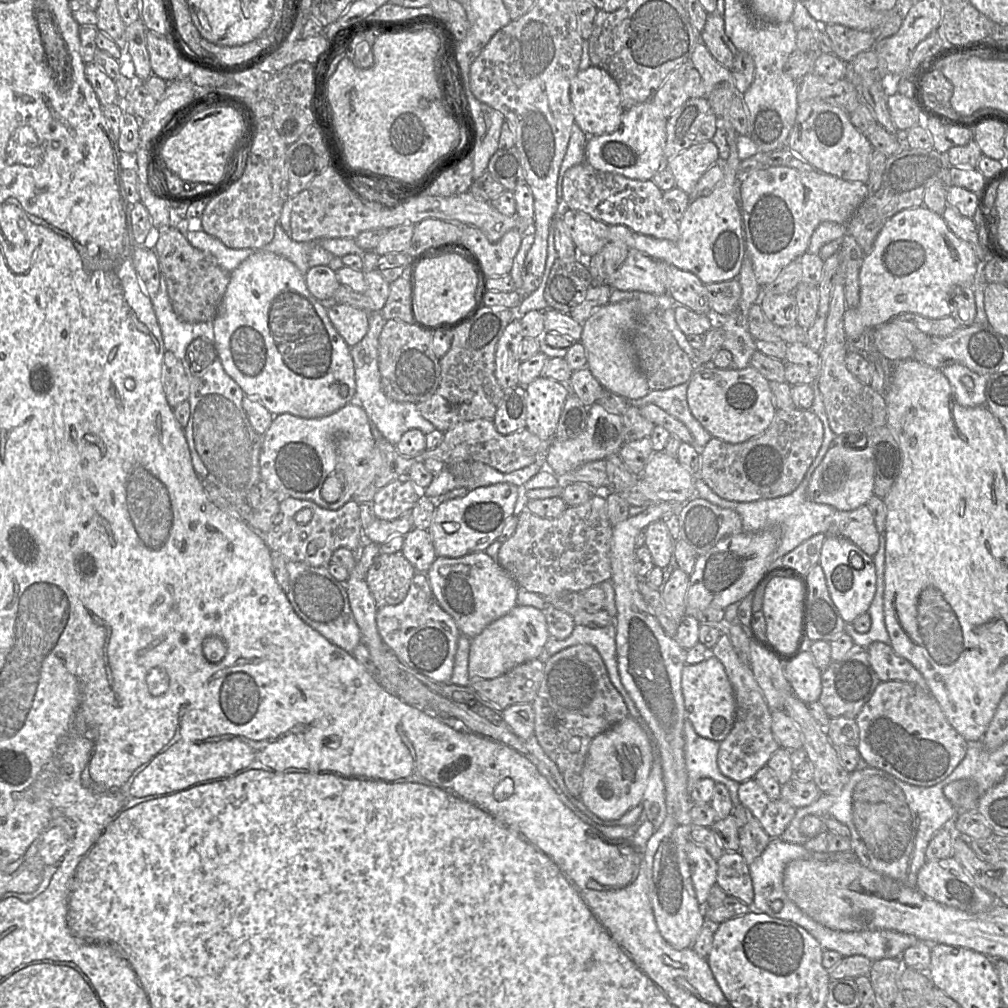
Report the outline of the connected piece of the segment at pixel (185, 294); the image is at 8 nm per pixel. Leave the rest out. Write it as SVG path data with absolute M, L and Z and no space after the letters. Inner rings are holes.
M176 228L159 229L153 250L178 318L187 323L212 322L218 313L231 272L223 270L209 254L193 247L185 233Z

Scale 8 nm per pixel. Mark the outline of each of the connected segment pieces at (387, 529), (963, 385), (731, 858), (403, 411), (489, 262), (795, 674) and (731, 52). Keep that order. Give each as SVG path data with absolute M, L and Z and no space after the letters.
M372 502L359 507L365 541L380 545L395 535L406 535L413 528L410 511L394 520L382 520L375 515Z
M950 364L940 370L948 378L959 405L976 407L985 404L985 389L990 375L978 374L961 364Z
M725 852L718 860L716 885L728 896L734 896L748 906L754 900L754 888L749 864L738 852Z
M380 311L368 313L369 327L366 335L360 342L350 347L356 382L356 392L351 402L358 404L366 411L371 422L377 427L383 437L393 445L396 445L402 435L408 430L417 429L424 434L436 430L434 425L421 415L414 403L397 402L384 393L379 373L378 355L379 337L387 320L381 315Z
M465 224L459 240L478 256L485 273L491 277L510 273L523 235L518 229L513 229L506 232L499 241L491 242L480 229Z
M807 649L793 661L783 664L783 669L797 698L806 704L819 700L822 670L815 665L814 658Z
M708 14L705 26L700 32L700 41L720 64L731 69L739 50L725 32L723 16Z

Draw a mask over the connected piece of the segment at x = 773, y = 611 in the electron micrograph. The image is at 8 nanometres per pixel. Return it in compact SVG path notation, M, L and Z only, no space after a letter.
M775 577L767 580L762 611L766 621L764 630L770 642L783 652L796 650L802 642L804 626L804 598L800 583L791 578Z

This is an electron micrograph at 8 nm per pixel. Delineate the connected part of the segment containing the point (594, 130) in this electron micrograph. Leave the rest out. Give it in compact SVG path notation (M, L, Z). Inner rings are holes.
M589 66L578 71L570 86L570 98L575 123L588 137L607 134L618 128L625 109L617 83L605 70Z

